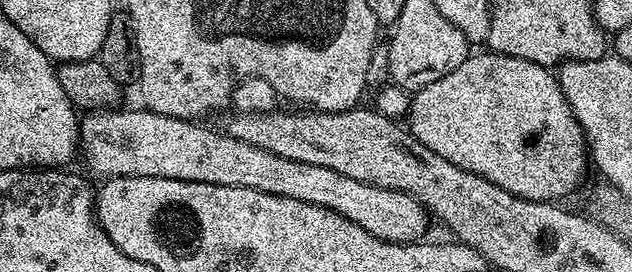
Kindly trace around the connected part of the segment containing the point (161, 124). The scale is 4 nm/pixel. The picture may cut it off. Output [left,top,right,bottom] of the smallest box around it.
[79,108,425,242]

